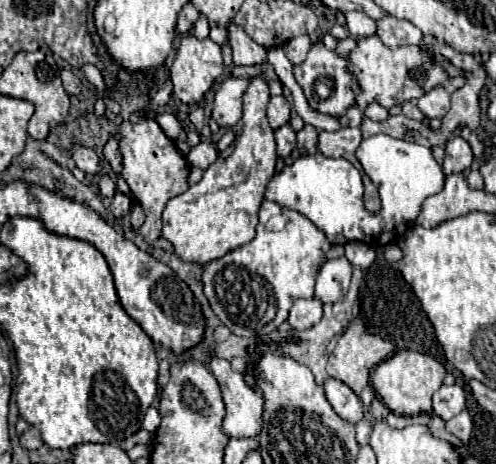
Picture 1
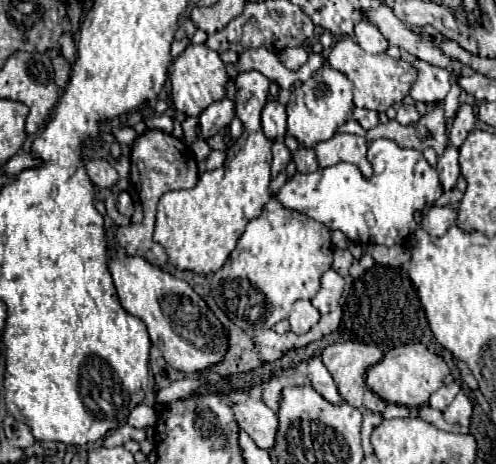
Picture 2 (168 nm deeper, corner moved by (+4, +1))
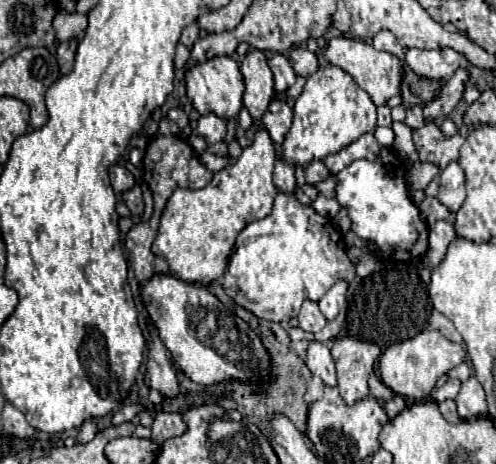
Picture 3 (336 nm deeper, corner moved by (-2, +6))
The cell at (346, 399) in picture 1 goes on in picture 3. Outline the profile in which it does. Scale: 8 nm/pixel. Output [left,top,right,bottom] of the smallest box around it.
[305,341,337,385]

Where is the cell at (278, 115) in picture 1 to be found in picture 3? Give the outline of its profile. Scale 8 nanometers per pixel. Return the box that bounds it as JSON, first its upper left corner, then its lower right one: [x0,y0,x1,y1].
[261,99,293,145]

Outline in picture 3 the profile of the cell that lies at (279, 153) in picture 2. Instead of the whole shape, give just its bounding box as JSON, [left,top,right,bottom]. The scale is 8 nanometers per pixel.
[273,159,297,193]

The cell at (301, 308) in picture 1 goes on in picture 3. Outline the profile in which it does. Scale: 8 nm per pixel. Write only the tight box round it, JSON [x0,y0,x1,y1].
[297,301,327,333]

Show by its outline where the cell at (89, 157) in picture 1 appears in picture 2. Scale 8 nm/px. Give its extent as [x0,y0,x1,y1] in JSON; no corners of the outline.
[85,158,117,188]

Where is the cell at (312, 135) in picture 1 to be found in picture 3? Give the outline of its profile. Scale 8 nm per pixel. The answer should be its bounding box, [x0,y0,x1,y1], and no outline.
[305,161,331,185]

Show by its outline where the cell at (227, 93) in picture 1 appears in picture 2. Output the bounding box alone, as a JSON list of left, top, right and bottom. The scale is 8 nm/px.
[199,98,235,138]

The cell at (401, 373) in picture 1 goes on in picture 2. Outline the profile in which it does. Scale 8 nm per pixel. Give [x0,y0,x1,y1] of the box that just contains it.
[367,344,449,408]

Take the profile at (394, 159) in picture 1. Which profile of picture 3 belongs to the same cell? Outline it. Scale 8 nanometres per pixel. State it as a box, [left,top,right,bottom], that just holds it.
[337,147,427,261]

